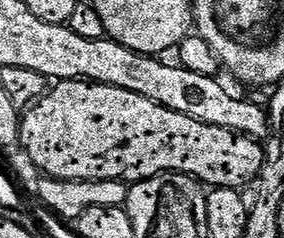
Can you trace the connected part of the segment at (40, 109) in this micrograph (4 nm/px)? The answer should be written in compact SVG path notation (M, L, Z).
M62 80L53 83L48 91L45 92L43 98L23 113L18 144L19 147L24 147L24 152L28 155L27 163L31 167L38 169L43 175L51 176L53 180L122 180L135 182L149 180L151 176L160 176L163 172L181 172L183 176L190 176L194 180L199 180L201 185L207 186L209 189L243 189L243 184L252 184L259 177L260 172L263 170L265 158L265 149L259 139L243 136L241 132L235 132L222 126L212 126L206 122L198 122L186 114L178 114L174 110L163 108L161 104L142 98L130 90L122 90L109 84L93 84L87 80Z

